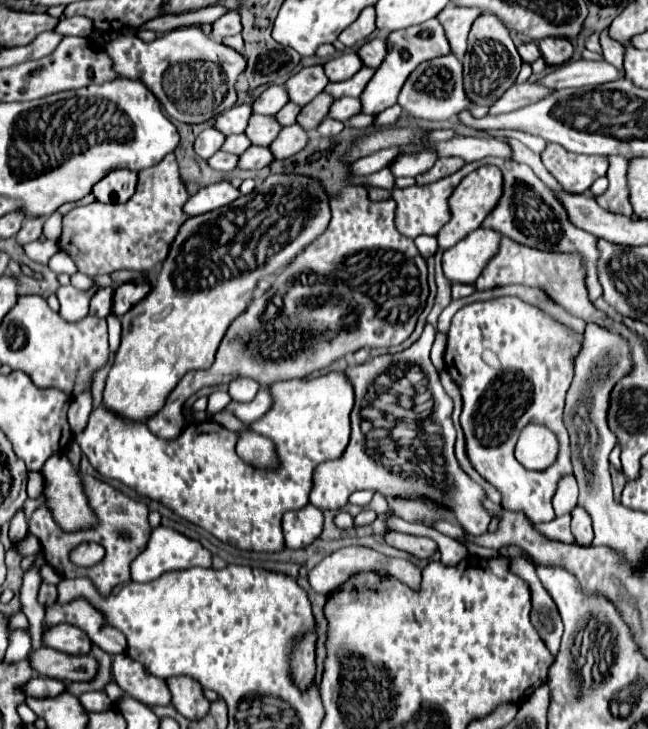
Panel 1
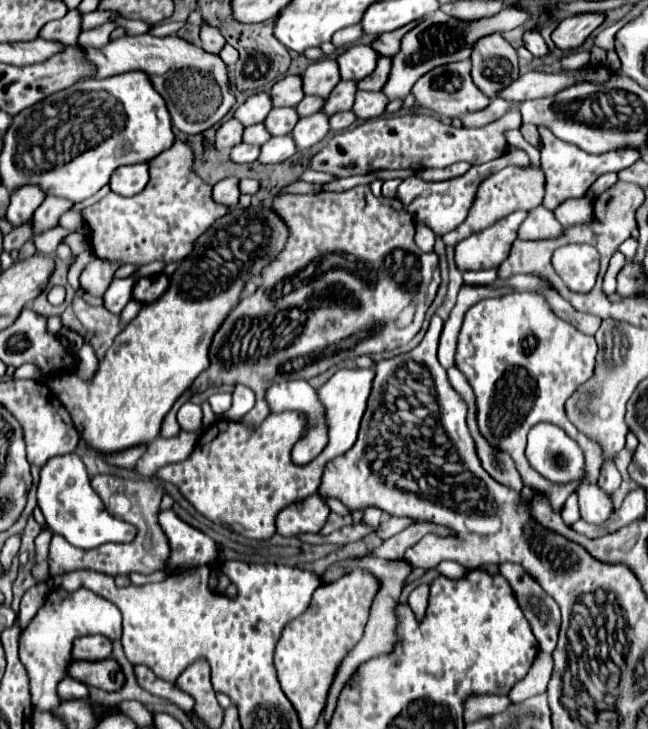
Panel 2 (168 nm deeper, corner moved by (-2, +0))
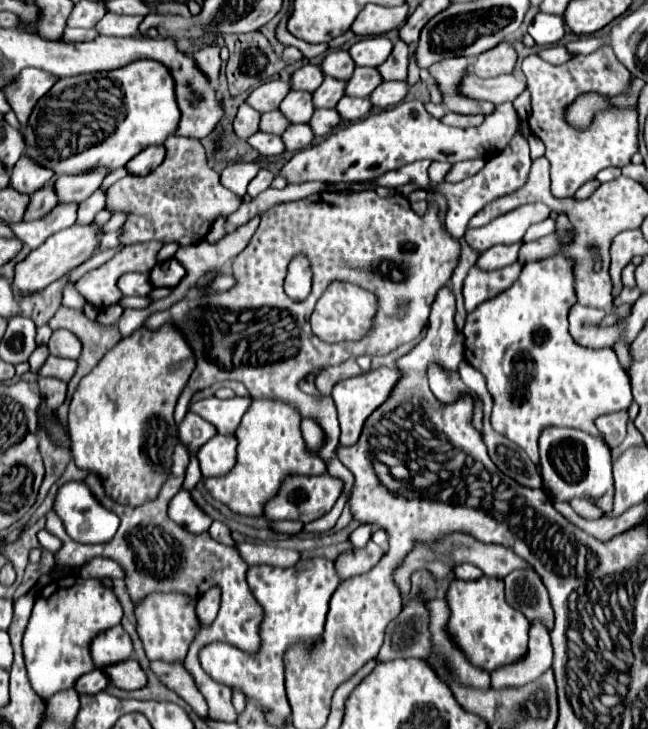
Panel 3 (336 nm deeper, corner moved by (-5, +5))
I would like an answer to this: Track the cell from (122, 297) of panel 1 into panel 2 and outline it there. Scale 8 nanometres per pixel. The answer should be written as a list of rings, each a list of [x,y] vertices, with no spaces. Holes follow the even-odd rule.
[[[157,273],[151,277],[139,277],[135,291],[133,291],[133,299],[141,303],[153,303],[167,291],[167,287],[169,287],[169,277],[165,273]]]

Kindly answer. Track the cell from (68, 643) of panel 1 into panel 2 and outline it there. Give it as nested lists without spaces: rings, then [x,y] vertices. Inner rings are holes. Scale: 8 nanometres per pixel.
[[[87,635],[75,641],[73,645],[73,657],[77,661],[101,661],[109,659],[113,651],[113,645],[103,635]]]

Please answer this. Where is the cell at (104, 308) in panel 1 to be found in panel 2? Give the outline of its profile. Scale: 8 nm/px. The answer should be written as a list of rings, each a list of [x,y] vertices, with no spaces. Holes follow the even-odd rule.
[[[131,277],[115,279],[103,297],[105,309],[119,315],[123,311],[123,307],[133,299],[133,287],[135,287],[135,279],[131,279]]]

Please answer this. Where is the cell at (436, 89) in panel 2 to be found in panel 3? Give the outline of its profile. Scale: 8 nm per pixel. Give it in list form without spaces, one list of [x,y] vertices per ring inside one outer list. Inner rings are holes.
[[[450,58],[430,66],[430,76],[436,80],[438,90],[444,96],[444,106],[458,114],[490,114],[494,110],[492,102],[472,100],[460,96],[460,80],[468,72],[468,58]]]

